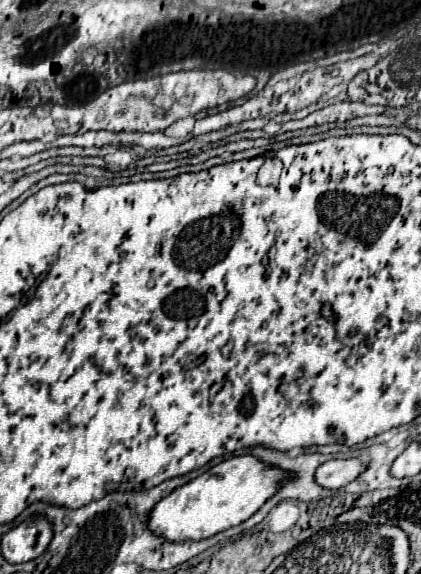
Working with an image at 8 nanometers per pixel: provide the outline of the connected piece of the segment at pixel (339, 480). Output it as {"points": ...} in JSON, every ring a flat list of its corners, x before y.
{"points":[[332,459,320,465,314,477,316,477,316,483,324,489,340,489,352,483,364,469,366,465,360,459]]}

